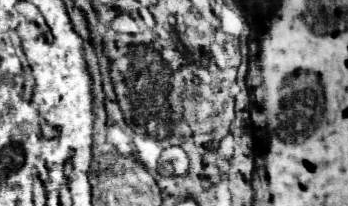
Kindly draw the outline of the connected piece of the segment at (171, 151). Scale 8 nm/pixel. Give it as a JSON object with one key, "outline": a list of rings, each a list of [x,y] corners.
{"outline":[[[170,146],[160,156],[160,174],[180,176],[188,172],[188,156],[180,146]]]}

